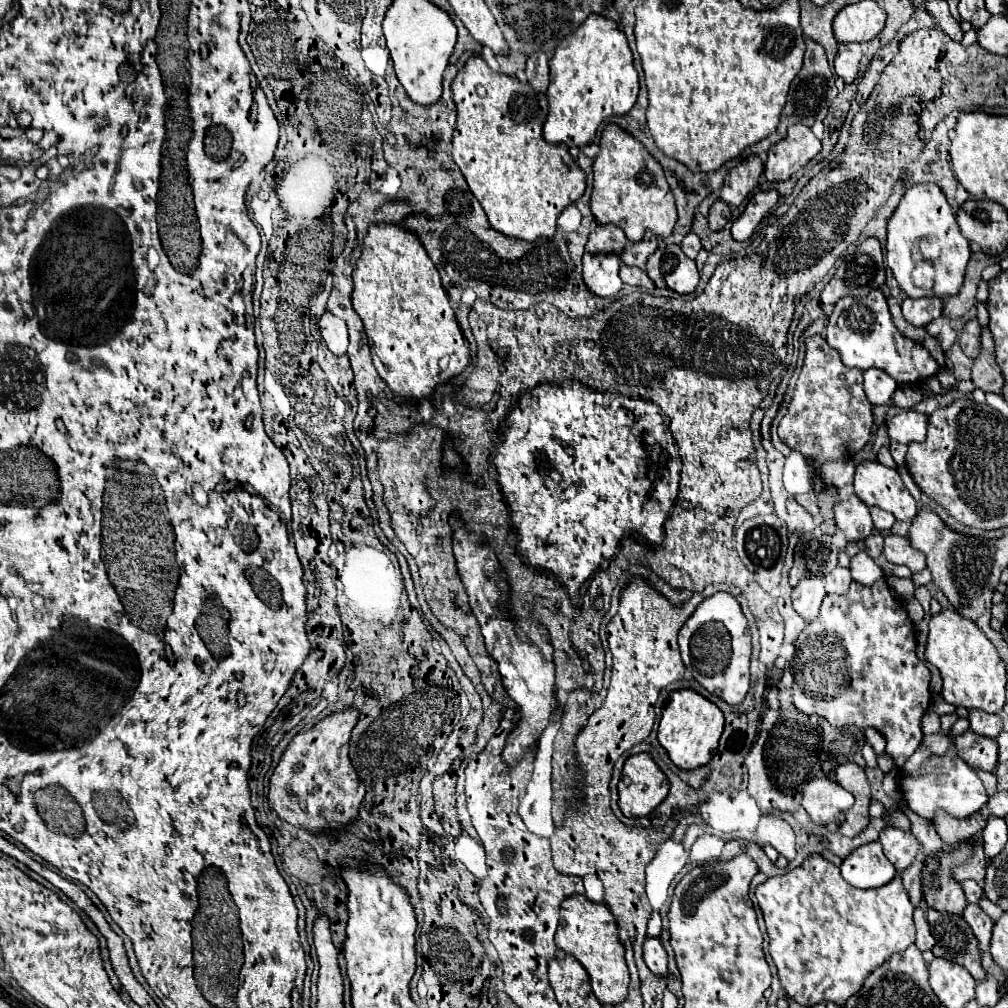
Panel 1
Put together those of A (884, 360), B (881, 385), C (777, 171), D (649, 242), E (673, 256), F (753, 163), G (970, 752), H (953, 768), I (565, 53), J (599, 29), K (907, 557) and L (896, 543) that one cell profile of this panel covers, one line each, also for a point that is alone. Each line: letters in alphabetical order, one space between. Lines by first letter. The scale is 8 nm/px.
A
B
C
D
E
F
G
H
I J
K L

